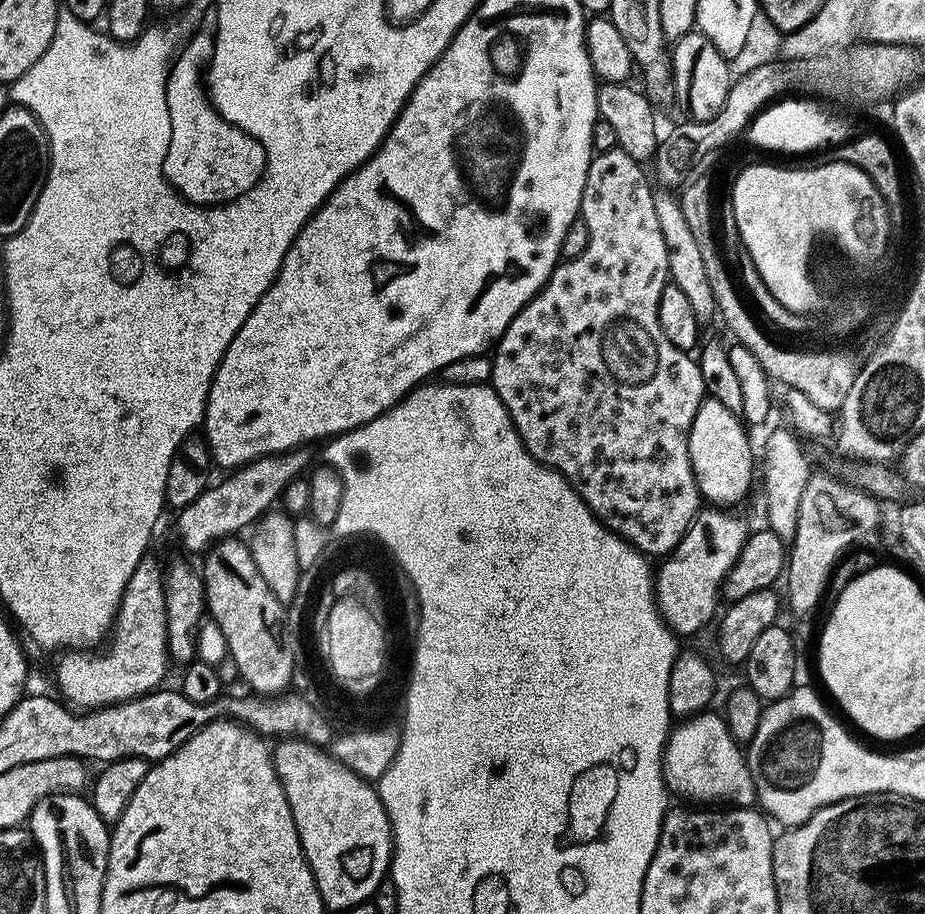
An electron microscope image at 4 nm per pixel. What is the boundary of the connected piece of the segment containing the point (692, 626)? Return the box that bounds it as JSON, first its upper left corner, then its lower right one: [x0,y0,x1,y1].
[654,506,750,637]

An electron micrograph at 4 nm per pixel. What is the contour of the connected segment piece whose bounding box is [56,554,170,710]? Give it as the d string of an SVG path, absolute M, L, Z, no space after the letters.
M152 554L140 559L134 574L130 574L130 582L126 582L107 644L105 652L68 650L61 655L64 657L56 664L56 688L69 705L80 710L107 708L110 704L121 704L123 700L144 696L163 685L160 683L164 680L164 671L170 665L166 638L166 594L164 572L156 565Z

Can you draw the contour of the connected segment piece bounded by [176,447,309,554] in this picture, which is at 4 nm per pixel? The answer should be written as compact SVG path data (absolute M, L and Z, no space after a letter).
M307 447L293 448L291 452L251 460L243 468L225 475L228 477L221 484L208 486L200 497L179 509L176 532L181 546L188 552L204 554L216 541L235 537L247 524L255 525L273 507L271 504L283 497L288 483L305 475L308 452Z

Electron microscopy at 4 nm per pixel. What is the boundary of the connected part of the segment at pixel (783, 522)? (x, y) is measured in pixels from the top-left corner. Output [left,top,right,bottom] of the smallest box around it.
[764,426,814,542]

